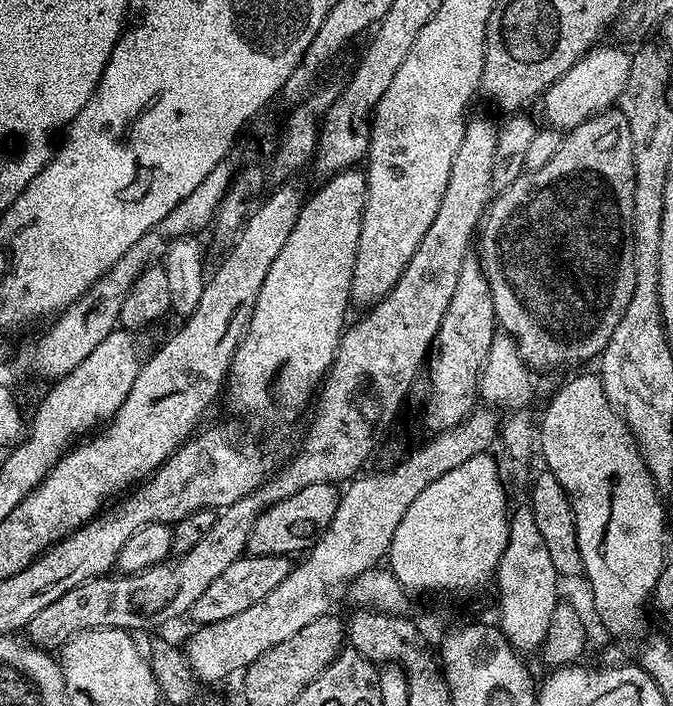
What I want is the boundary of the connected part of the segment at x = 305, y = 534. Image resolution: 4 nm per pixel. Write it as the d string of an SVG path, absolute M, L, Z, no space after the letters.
M315 484L306 486L298 490L298 494L290 494L290 498L270 506L254 522L247 551L254 556L288 556L292 552L303 553L311 549L330 526L338 510L340 495L337 485Z

